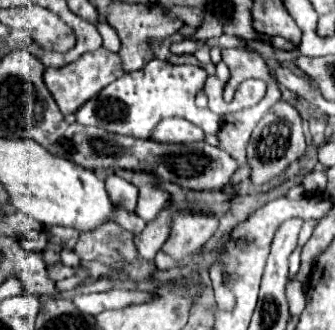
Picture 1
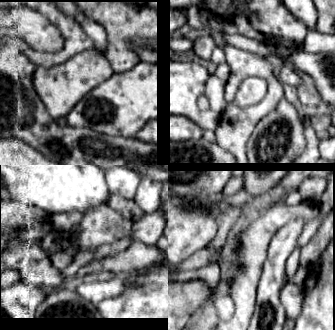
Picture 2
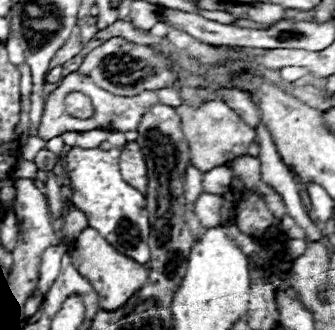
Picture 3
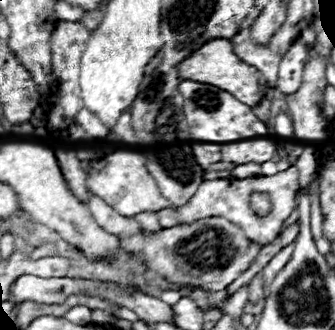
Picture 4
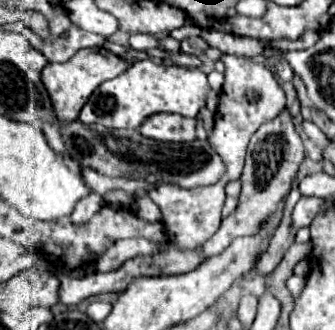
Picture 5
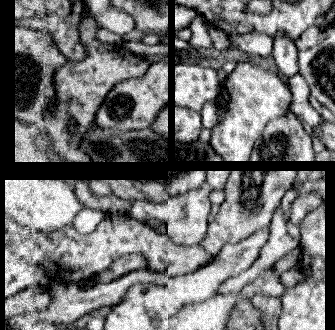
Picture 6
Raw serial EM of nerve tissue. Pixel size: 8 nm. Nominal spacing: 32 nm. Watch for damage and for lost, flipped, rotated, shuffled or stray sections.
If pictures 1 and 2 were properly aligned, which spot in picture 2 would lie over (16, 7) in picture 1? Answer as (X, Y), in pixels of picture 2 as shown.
(5, 8)

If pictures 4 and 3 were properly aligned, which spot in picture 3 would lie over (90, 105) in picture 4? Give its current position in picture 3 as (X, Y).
(236, 255)

